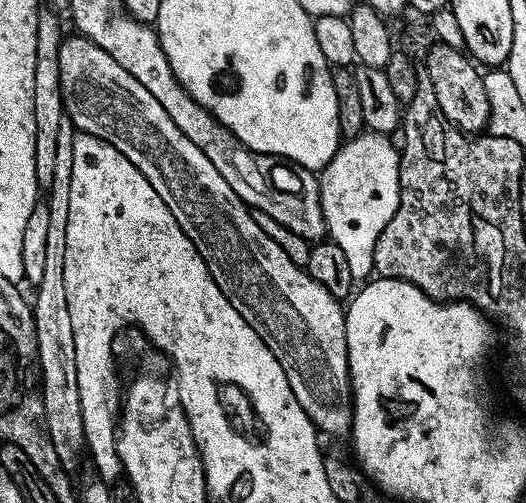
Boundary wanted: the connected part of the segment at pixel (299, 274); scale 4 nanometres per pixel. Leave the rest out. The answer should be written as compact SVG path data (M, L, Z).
M78 34L68 35L59 48L59 65L61 66L61 94L63 95L63 110L66 119L74 124L79 132L101 138L109 142L145 178L149 178L149 186L161 194L165 206L177 218L177 226L189 234L193 246L201 254L205 266L209 266L209 274L213 274L213 282L229 298L229 302L257 330L257 334L264 341L269 352L275 353L275 360L281 362L283 376L289 378L291 383L291 395L299 408L305 410L305 414L315 424L320 433L328 432L331 436L346 437L351 431L351 413L353 404L351 398L351 375L347 365L347 339L345 338L344 305L321 282L317 282L307 273L306 268L299 268L289 259L289 254L261 226L257 226L255 214L247 207L247 203L237 194L233 194L233 186L217 174L217 166L201 154L201 149L181 130L177 128L177 122L169 118L165 106L161 101L153 98L125 66L121 66L113 54L101 50L93 41Z

